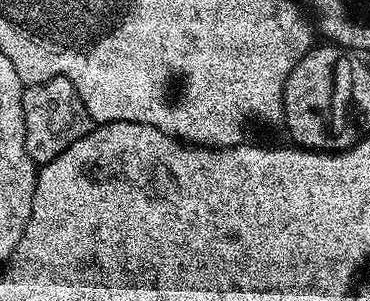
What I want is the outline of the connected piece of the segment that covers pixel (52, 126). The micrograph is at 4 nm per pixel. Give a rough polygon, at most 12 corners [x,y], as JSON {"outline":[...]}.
{"outline":[[74,84],[24,88],[26,152],[37,164],[88,133]]}

